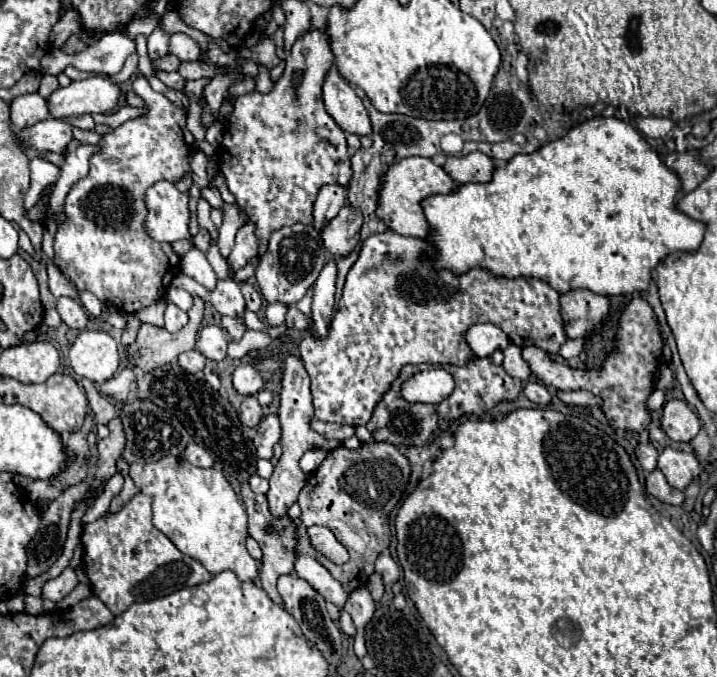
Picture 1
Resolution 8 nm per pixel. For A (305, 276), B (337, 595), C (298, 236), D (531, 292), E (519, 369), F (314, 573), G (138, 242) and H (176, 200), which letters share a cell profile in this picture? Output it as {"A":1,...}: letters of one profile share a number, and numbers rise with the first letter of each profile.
{"A":1,"B":2,"C":1,"D":3,"E":4,"F":2,"G":5,"H":6}

